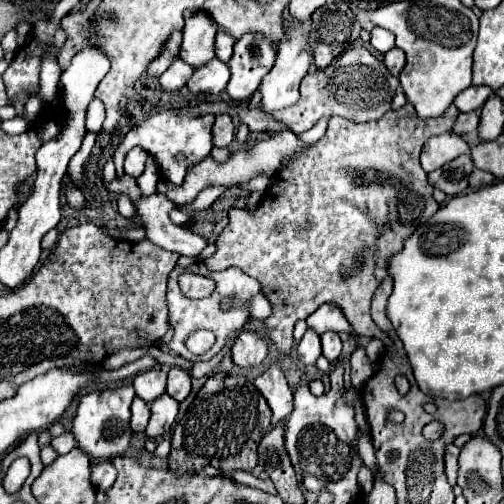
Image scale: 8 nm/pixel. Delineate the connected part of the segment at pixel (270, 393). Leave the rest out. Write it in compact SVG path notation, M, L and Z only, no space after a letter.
M272 365L264 375L254 379L254 385L268 401L272 409L272 427L276 427L292 413L292 391L284 379L282 369L278 365Z

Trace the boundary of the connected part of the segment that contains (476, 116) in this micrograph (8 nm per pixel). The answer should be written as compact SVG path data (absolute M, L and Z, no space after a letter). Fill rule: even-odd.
M470 111L470 113L460 113L454 125L456 133L474 133L480 125L480 111Z

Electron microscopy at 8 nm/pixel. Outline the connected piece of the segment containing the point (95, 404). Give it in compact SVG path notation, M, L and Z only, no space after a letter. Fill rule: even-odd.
M122 385L114 389L96 389L86 393L80 403L74 417L72 433L78 441L78 449L82 449L86 455L96 459L112 459L116 455L122 455L128 449L132 429L128 425L130 421L130 403L134 399L132 385Z

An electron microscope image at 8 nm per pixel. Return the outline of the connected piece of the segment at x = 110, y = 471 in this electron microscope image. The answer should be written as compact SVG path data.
M102 461L98 465L92 465L92 485L96 489L108 491L114 481L116 481L116 469L110 461Z

